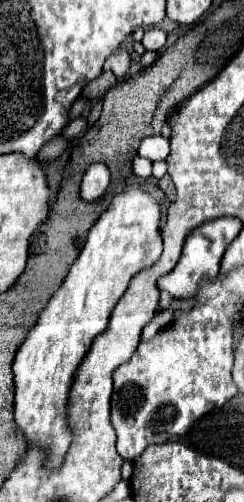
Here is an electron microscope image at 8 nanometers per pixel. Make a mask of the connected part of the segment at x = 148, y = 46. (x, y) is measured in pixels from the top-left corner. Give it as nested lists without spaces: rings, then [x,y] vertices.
[[[155,26],[155,28],[147,28],[141,44],[143,44],[145,50],[159,52],[159,50],[165,46],[165,38],[167,38],[167,34],[165,34],[161,28],[157,28],[157,26]]]

